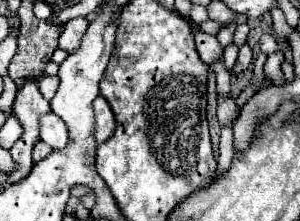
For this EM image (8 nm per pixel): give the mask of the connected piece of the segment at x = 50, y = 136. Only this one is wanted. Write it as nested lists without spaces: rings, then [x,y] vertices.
[[[49,112],[41,118],[41,140],[47,142],[55,150],[63,150],[65,144],[69,142],[67,126],[57,114]]]

